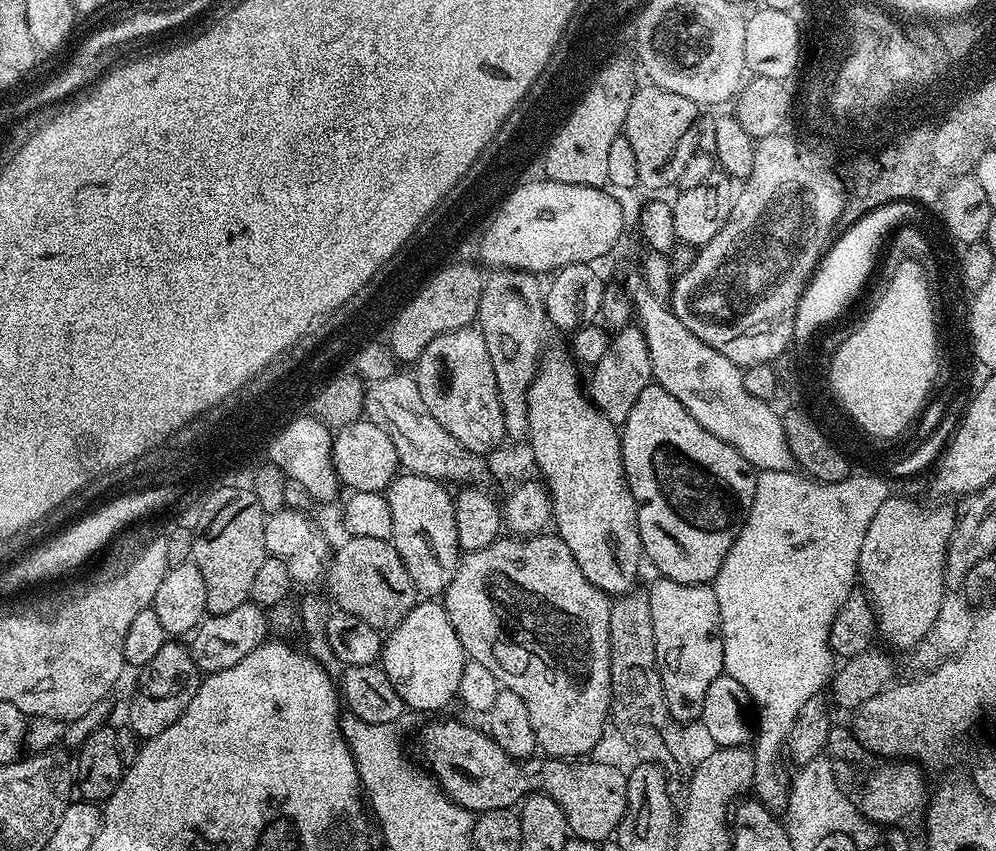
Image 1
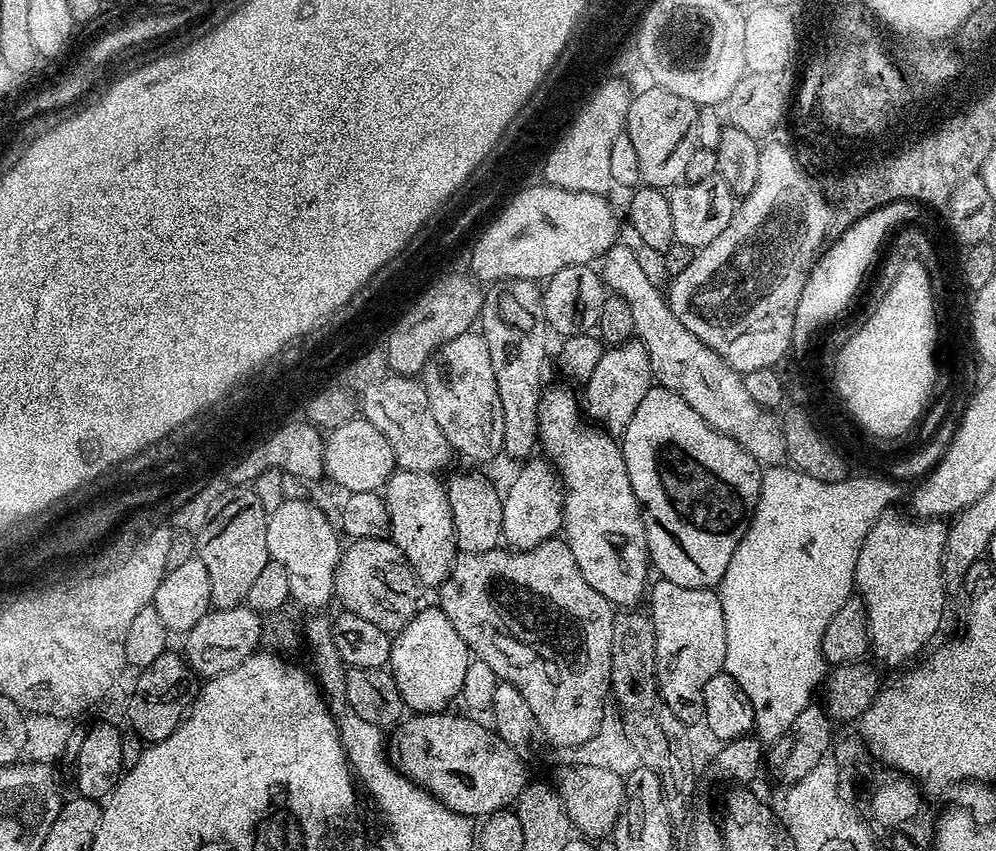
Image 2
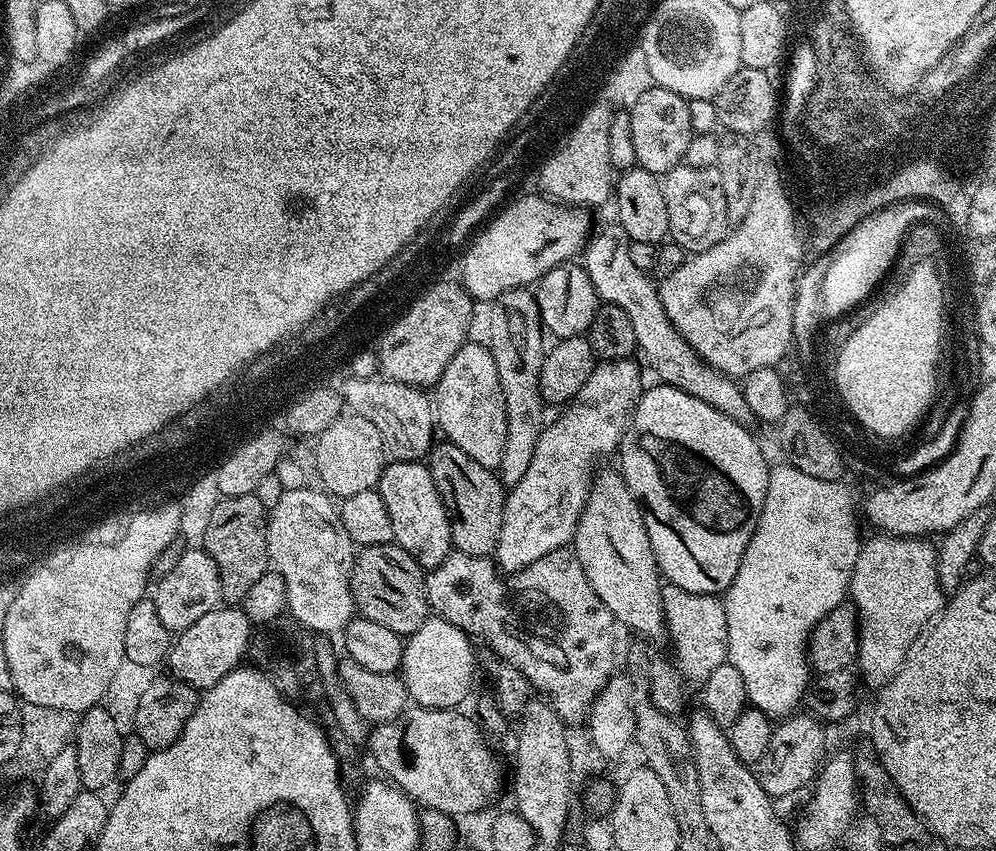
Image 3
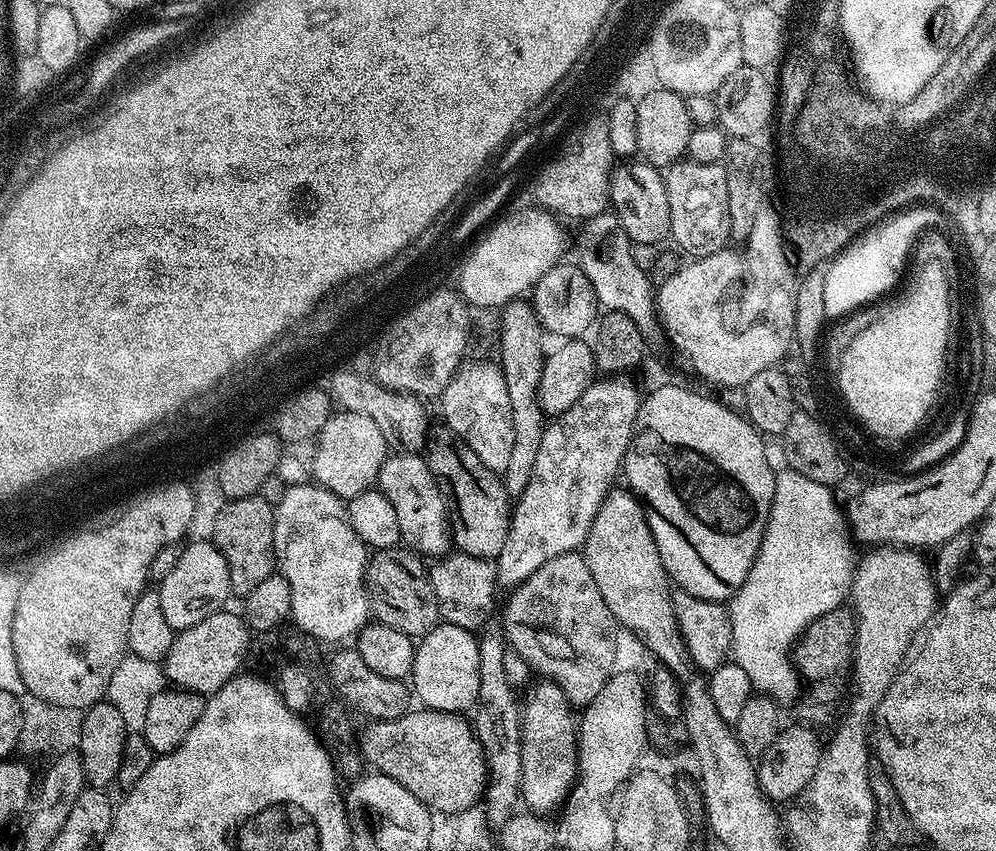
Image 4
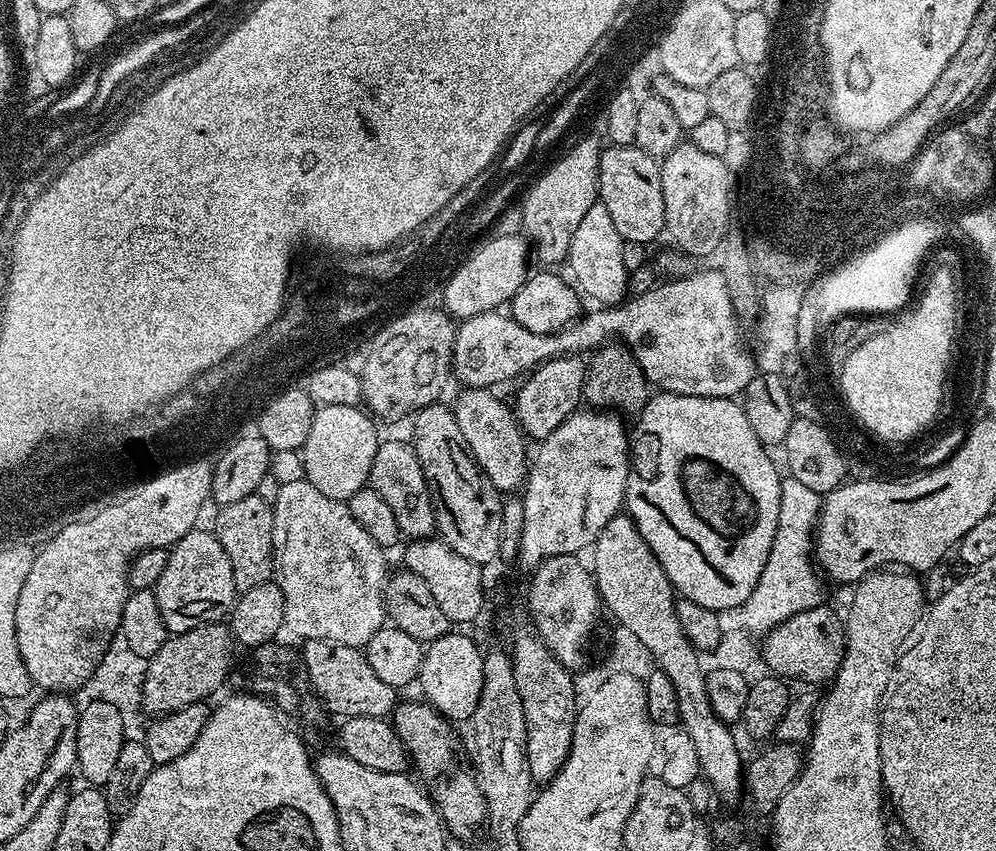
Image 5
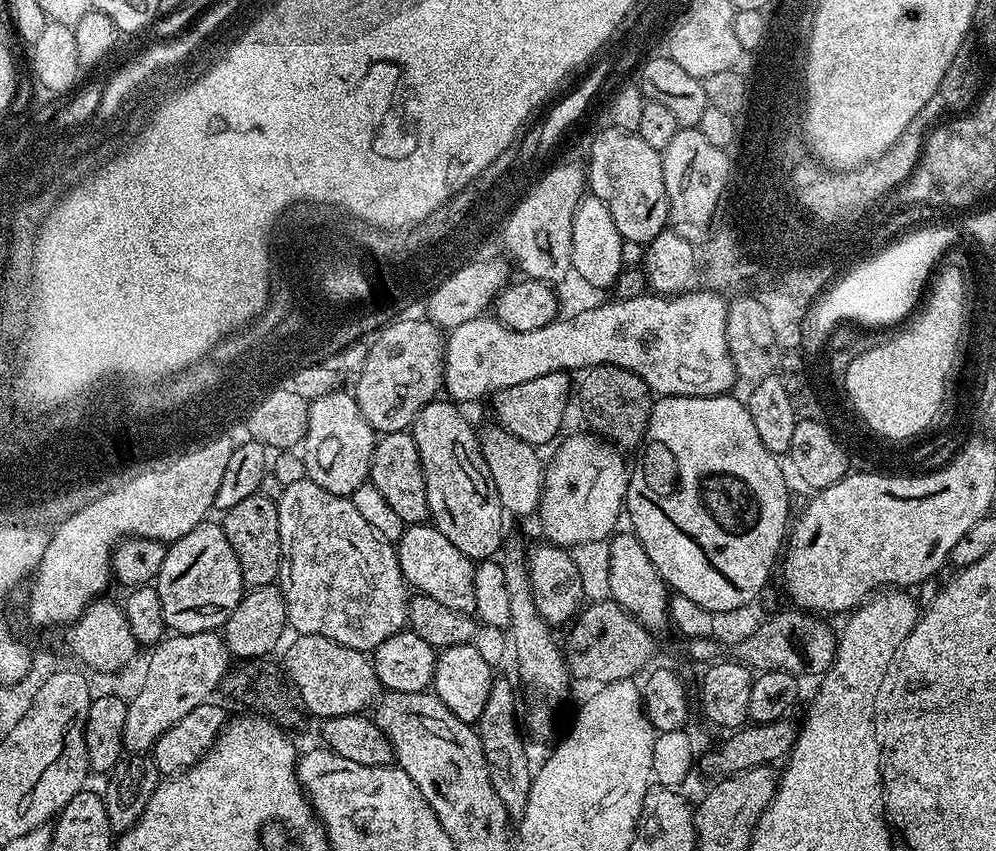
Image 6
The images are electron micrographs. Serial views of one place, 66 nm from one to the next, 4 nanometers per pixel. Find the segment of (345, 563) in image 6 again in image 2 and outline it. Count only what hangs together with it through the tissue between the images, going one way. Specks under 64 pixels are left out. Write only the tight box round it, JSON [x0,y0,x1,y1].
[266,499,342,610]

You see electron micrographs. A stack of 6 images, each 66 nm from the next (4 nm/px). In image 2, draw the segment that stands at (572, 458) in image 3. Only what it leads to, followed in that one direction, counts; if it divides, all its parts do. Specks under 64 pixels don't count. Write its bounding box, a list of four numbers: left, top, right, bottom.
[502,338,653,550]

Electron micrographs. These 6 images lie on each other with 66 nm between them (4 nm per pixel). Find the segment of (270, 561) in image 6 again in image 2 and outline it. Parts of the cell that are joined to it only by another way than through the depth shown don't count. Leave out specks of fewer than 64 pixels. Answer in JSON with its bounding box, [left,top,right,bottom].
[195,488,270,608]

